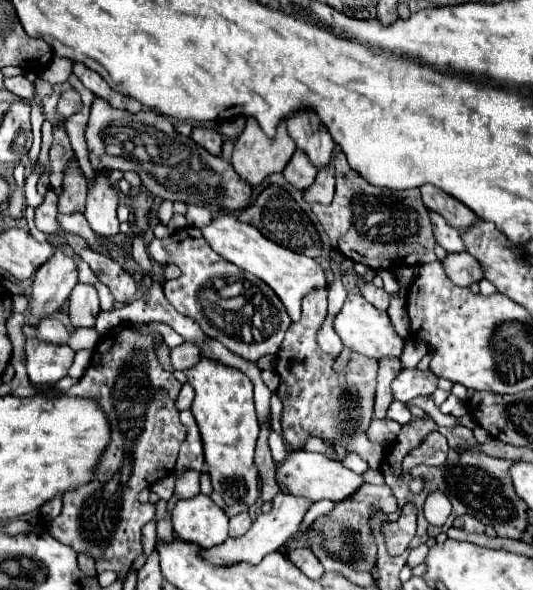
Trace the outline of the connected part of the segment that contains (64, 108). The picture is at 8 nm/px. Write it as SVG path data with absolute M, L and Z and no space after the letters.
M70 88L70 90L66 90L66 92L60 96L58 106L56 106L56 112L58 112L58 116L60 116L62 120L66 120L66 118L70 118L72 114L76 114L80 108L82 108L80 94L78 94L74 88Z

